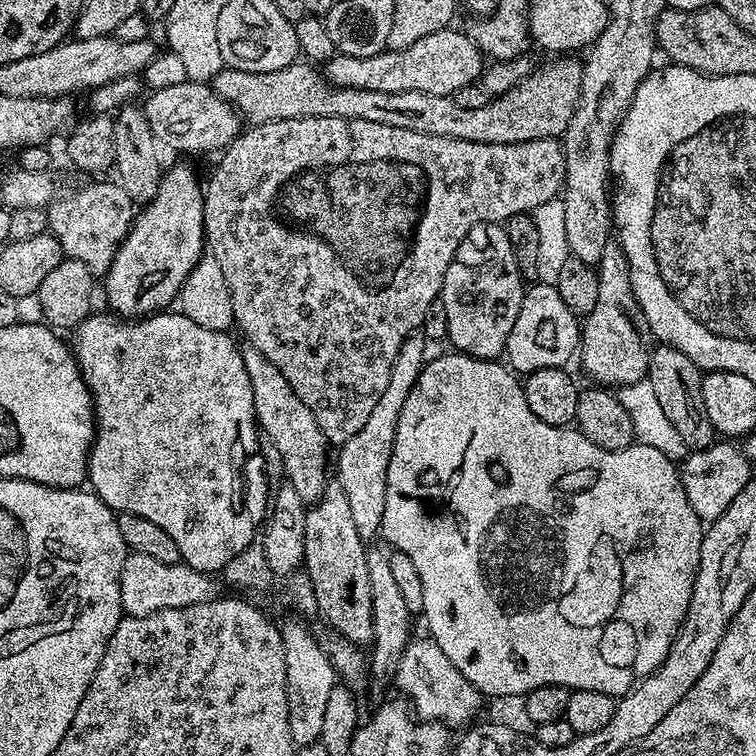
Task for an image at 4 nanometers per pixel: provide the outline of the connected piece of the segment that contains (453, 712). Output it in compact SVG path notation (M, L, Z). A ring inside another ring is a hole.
M431 638L413 639L405 646L402 654L399 673L395 678L395 687L400 687L405 697L410 701L410 707L417 717L424 722L443 722L449 729L455 730L459 724L468 726L477 719L476 711L486 703L485 697L466 678L462 678L462 670L442 654L442 650Z

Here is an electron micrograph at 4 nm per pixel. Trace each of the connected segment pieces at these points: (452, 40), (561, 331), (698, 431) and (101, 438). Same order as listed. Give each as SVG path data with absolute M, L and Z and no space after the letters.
M449 26L426 38L418 38L414 46L388 48L370 58L354 58L337 54L323 65L322 71L330 84L338 88L386 90L387 93L421 92L455 97L462 86L479 81L486 67L486 57L467 31L455 32Z
M533 283L524 293L518 318L514 318L514 326L504 347L507 363L517 374L543 368L564 368L567 360L577 355L581 327L577 313L562 302L555 284Z
M660 344L651 349L648 357L648 375L646 377L650 386L654 386L654 395L662 405L662 411L678 434L682 434L682 442L685 449L695 450L708 448L717 443L718 433L716 427L710 422L706 414L706 402L702 402L702 382L704 376L702 370L682 350L678 350L669 344Z
M161 310L143 318L124 319L115 314L96 316L89 314L77 328L74 329L70 347L80 366L80 375L92 392L92 402L96 414L96 439L92 441L92 450L88 453L87 483L91 491L113 512L129 512L138 514L138 518L146 518L154 522L154 526L162 526L180 551L183 563L194 570L209 574L219 573L234 558L234 554L242 554L246 546L254 542L252 536L252 518L244 509L244 463L248 460L248 451L258 444L258 425L254 410L254 390L250 390L250 374L246 374L246 362L241 345L231 340L228 332L206 330L198 326L198 322L190 322L179 310Z

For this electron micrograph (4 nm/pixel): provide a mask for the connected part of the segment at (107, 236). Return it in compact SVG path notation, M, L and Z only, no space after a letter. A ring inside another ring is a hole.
M104 180L101 184L88 184L77 192L68 192L57 195L46 209L48 213L48 227L51 235L58 238L65 257L87 264L93 277L103 277L108 267L112 264L114 254L120 248L120 243L126 238L128 231L132 229L134 219L134 205L129 194L120 183Z

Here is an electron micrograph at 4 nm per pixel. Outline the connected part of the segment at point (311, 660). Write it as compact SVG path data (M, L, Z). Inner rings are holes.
M304 624L283 625L280 633L286 654L286 706L288 707L288 721L293 745L303 746L315 744L322 734L322 722L325 719L326 702L329 701L330 692L338 684L338 673L332 659L328 655L325 645L316 641L316 636Z

